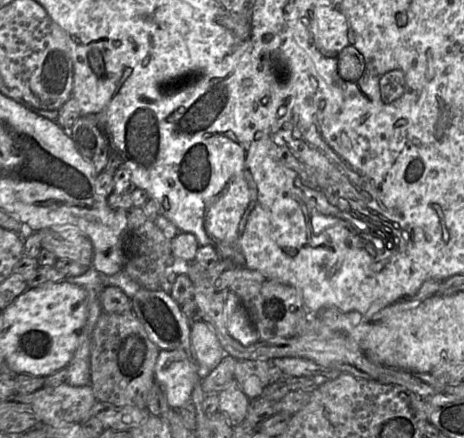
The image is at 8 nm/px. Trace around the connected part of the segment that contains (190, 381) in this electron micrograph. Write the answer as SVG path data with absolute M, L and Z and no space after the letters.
M160 350L155 380L172 409L179 409L191 399L198 379L198 365L182 350Z

